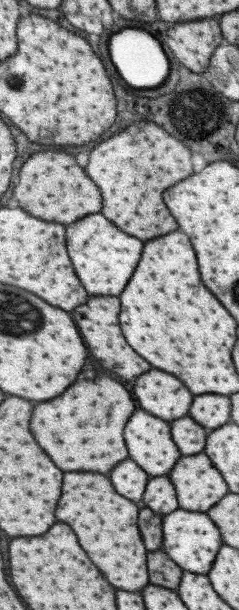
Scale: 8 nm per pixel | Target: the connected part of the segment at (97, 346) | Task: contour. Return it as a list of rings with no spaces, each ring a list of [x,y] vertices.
[[[91,297],[87,299],[81,307],[75,307],[71,317],[79,329],[81,325],[81,337],[83,337],[83,343],[85,347],[89,349],[89,353],[109,371],[113,371],[115,375],[123,377],[123,379],[135,379],[137,375],[149,371],[151,367],[139,357],[139,355],[133,353],[123,337],[121,337],[121,331],[117,325],[117,313],[119,312],[119,301],[117,297]]]

